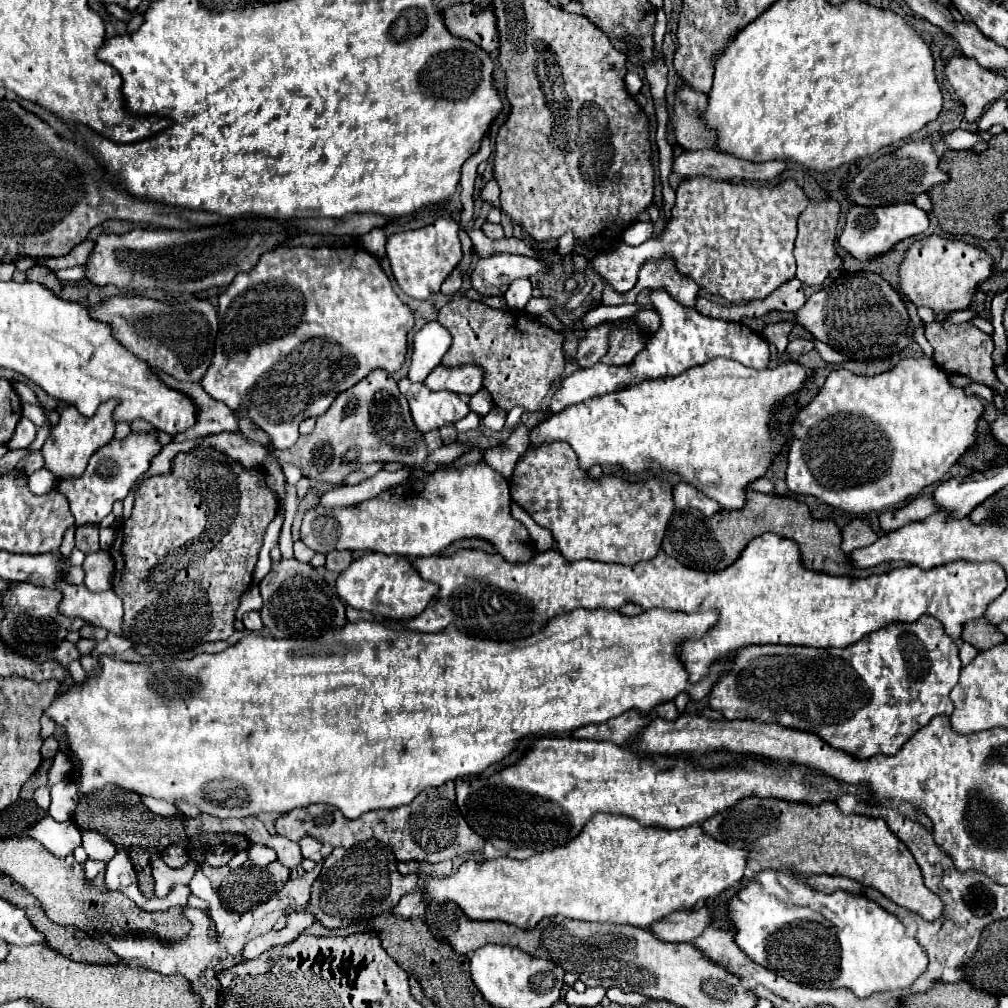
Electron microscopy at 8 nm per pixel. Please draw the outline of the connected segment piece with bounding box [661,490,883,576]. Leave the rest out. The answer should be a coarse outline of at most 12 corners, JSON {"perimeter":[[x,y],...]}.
{"perimeter":[[747,490],[739,512],[675,512],[661,550],[713,572],[751,538],[797,540],[809,570],[853,570],[835,522],[791,496]]}

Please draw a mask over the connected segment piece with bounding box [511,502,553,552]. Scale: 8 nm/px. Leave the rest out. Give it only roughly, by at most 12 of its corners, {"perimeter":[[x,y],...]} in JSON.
{"perimeter":[[517,502],[511,514],[527,528],[531,540],[545,552],[553,546],[551,532],[535,524]]}

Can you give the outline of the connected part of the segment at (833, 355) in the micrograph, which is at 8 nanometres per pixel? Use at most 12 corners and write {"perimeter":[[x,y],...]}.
{"perimeter":[[815,340],[815,350],[825,362],[837,364],[847,360],[841,352],[825,342]]}

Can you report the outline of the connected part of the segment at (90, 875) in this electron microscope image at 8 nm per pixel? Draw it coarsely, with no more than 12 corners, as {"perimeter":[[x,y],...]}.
{"perimeter":[[93,860],[85,864],[87,884],[95,880],[95,876],[105,870],[103,862],[93,864]]}

